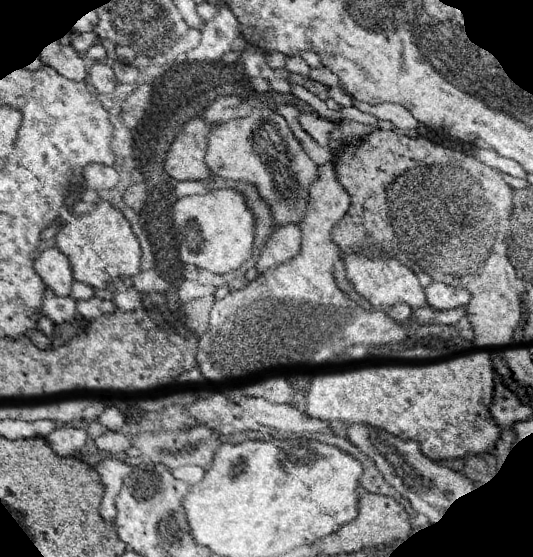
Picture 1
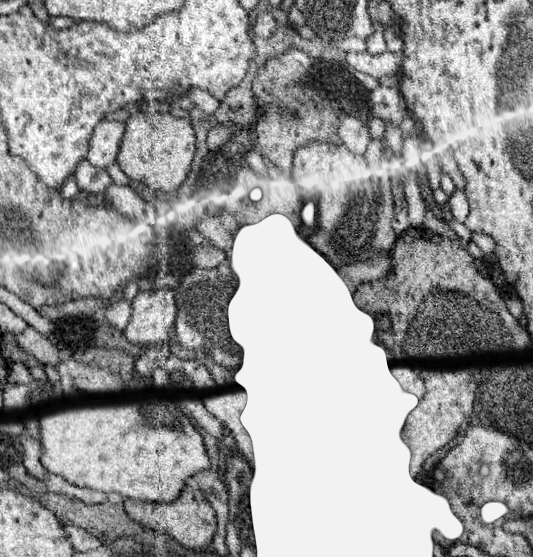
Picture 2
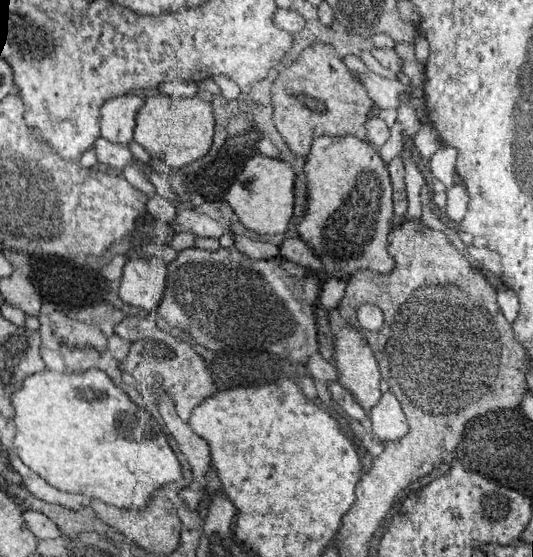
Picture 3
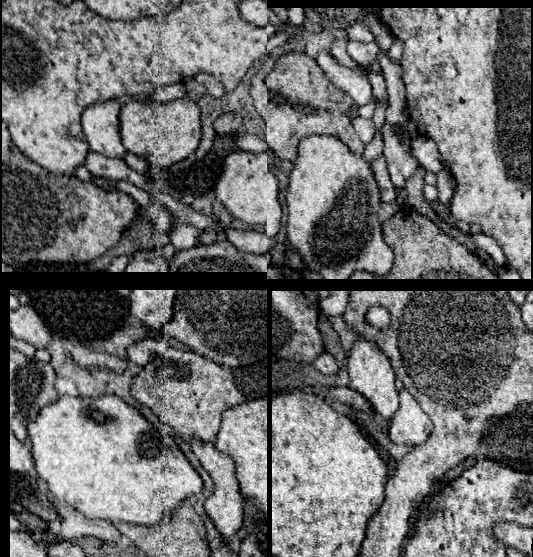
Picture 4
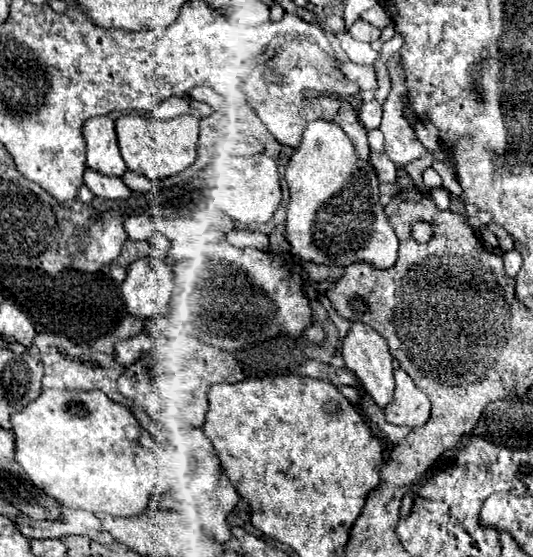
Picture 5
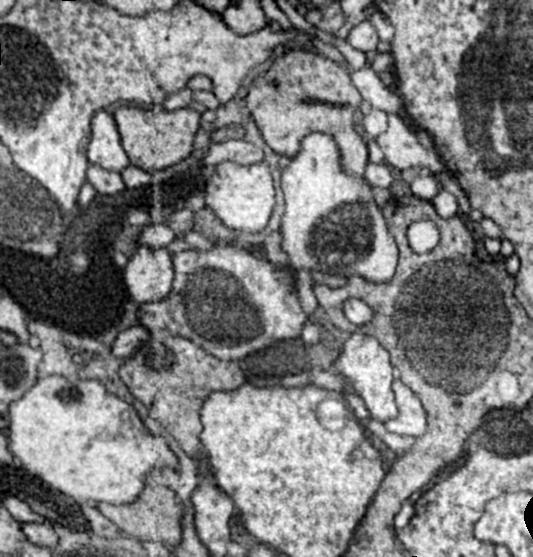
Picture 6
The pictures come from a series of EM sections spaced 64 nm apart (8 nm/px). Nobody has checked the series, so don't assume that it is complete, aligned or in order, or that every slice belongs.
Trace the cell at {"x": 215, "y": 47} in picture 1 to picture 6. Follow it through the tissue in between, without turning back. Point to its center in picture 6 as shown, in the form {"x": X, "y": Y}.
{"x": 363, "y": 37}

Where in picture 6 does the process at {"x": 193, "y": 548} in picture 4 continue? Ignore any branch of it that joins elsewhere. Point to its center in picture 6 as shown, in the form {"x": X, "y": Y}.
{"x": 157, "y": 517}

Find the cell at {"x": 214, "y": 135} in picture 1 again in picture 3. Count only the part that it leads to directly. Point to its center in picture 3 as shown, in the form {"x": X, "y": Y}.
{"x": 348, "y": 221}

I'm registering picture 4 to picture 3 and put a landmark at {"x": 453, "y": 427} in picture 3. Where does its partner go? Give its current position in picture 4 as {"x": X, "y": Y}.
{"x": 472, "y": 420}

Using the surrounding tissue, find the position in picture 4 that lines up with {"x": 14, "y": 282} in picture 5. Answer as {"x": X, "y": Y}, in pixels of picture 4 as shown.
{"x": 17, "y": 267}

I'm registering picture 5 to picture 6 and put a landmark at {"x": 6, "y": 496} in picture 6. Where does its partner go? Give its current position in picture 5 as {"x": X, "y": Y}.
{"x": 5, "y": 504}

